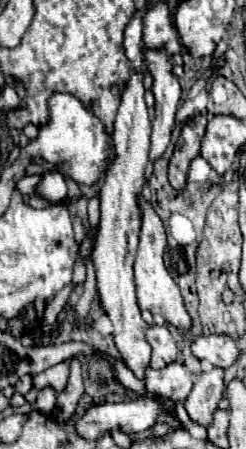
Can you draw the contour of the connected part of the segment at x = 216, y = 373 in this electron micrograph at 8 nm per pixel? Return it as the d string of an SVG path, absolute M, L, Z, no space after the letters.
M212 367L204 371L196 381L194 387L184 401L184 407L192 421L208 427L212 421L214 411L218 409L218 401L224 395L224 369L222 367Z

